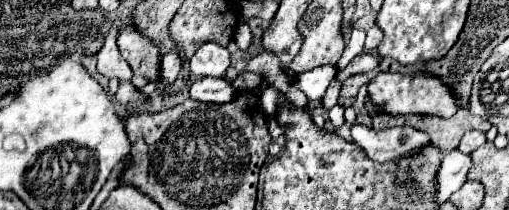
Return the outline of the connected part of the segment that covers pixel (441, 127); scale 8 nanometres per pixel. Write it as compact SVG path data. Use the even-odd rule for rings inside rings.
M367 99L365 107L367 107L369 117L373 119L373 129L375 131L409 125L413 129L425 131L437 147L447 149L447 151L451 151L459 145L465 131L479 129L479 131L487 133L491 129L491 123L487 119L475 117L467 109L459 109L451 119L439 119L439 117L419 117L419 115L401 115L401 117L389 117L389 115L381 115L381 113L377 115L375 105L369 103L369 99Z

